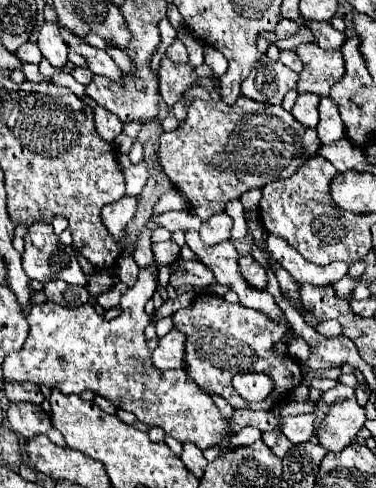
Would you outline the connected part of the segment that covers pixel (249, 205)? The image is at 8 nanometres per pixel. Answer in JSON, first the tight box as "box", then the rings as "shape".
{"box":[239,189,261,215],"shape":[[[253,189],[251,193],[245,193],[245,195],[239,199],[239,201],[241,201],[241,205],[243,205],[243,213],[247,215],[247,213],[253,213],[253,211],[257,211],[257,205],[259,205],[261,197],[261,189]]]}

